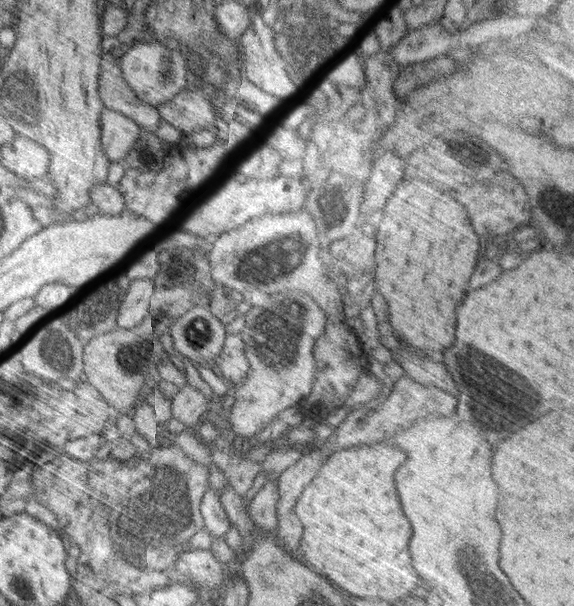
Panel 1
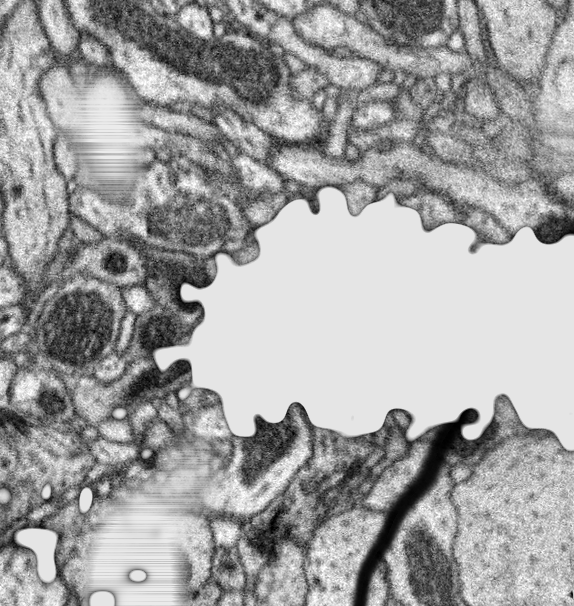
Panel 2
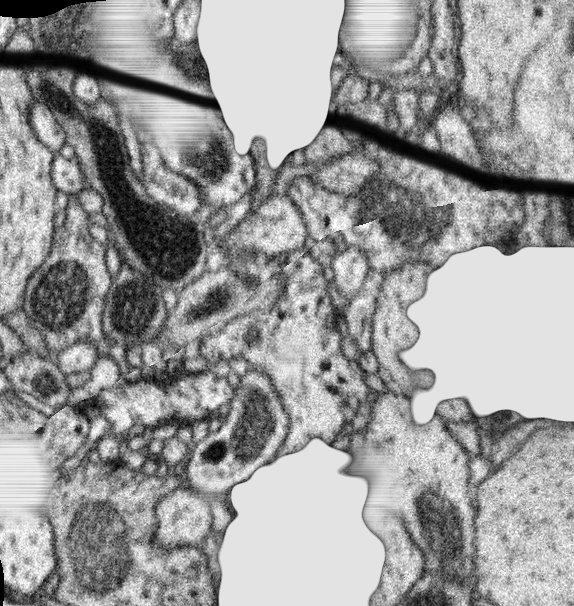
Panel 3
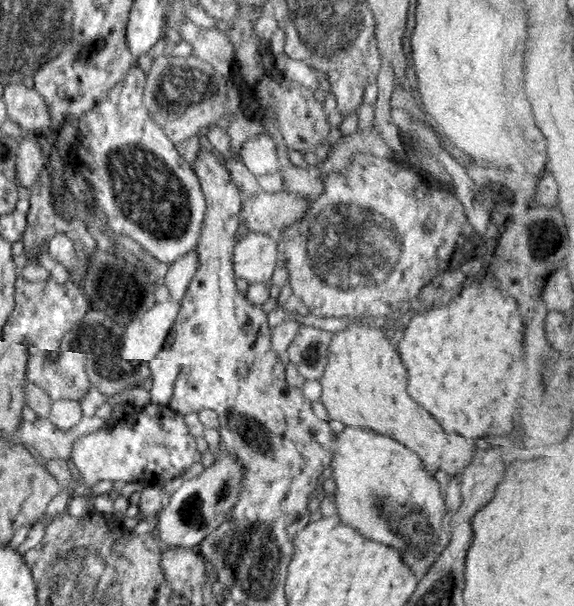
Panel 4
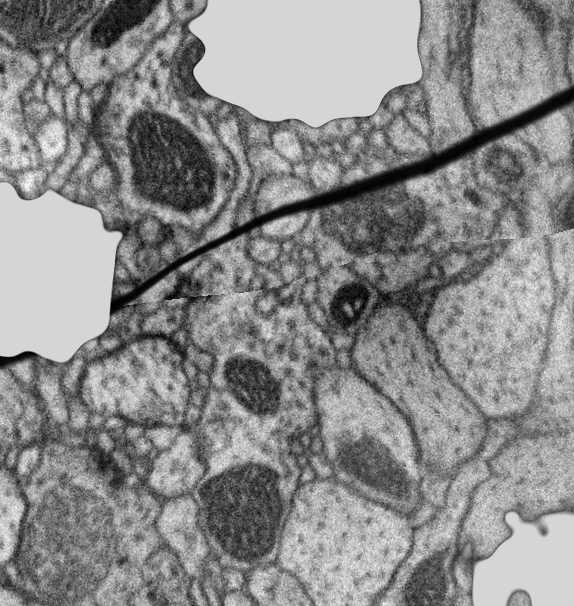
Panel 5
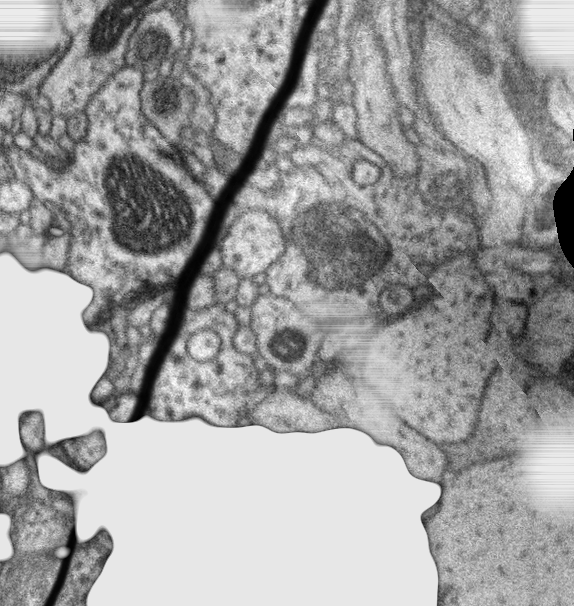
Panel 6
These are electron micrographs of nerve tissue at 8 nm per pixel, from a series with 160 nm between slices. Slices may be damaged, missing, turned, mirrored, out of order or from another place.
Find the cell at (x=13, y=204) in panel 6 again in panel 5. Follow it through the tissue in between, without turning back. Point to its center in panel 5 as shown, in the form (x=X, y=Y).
(x=51, y=138)

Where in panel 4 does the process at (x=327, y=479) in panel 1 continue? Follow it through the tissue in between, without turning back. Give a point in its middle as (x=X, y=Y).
(x=348, y=591)

